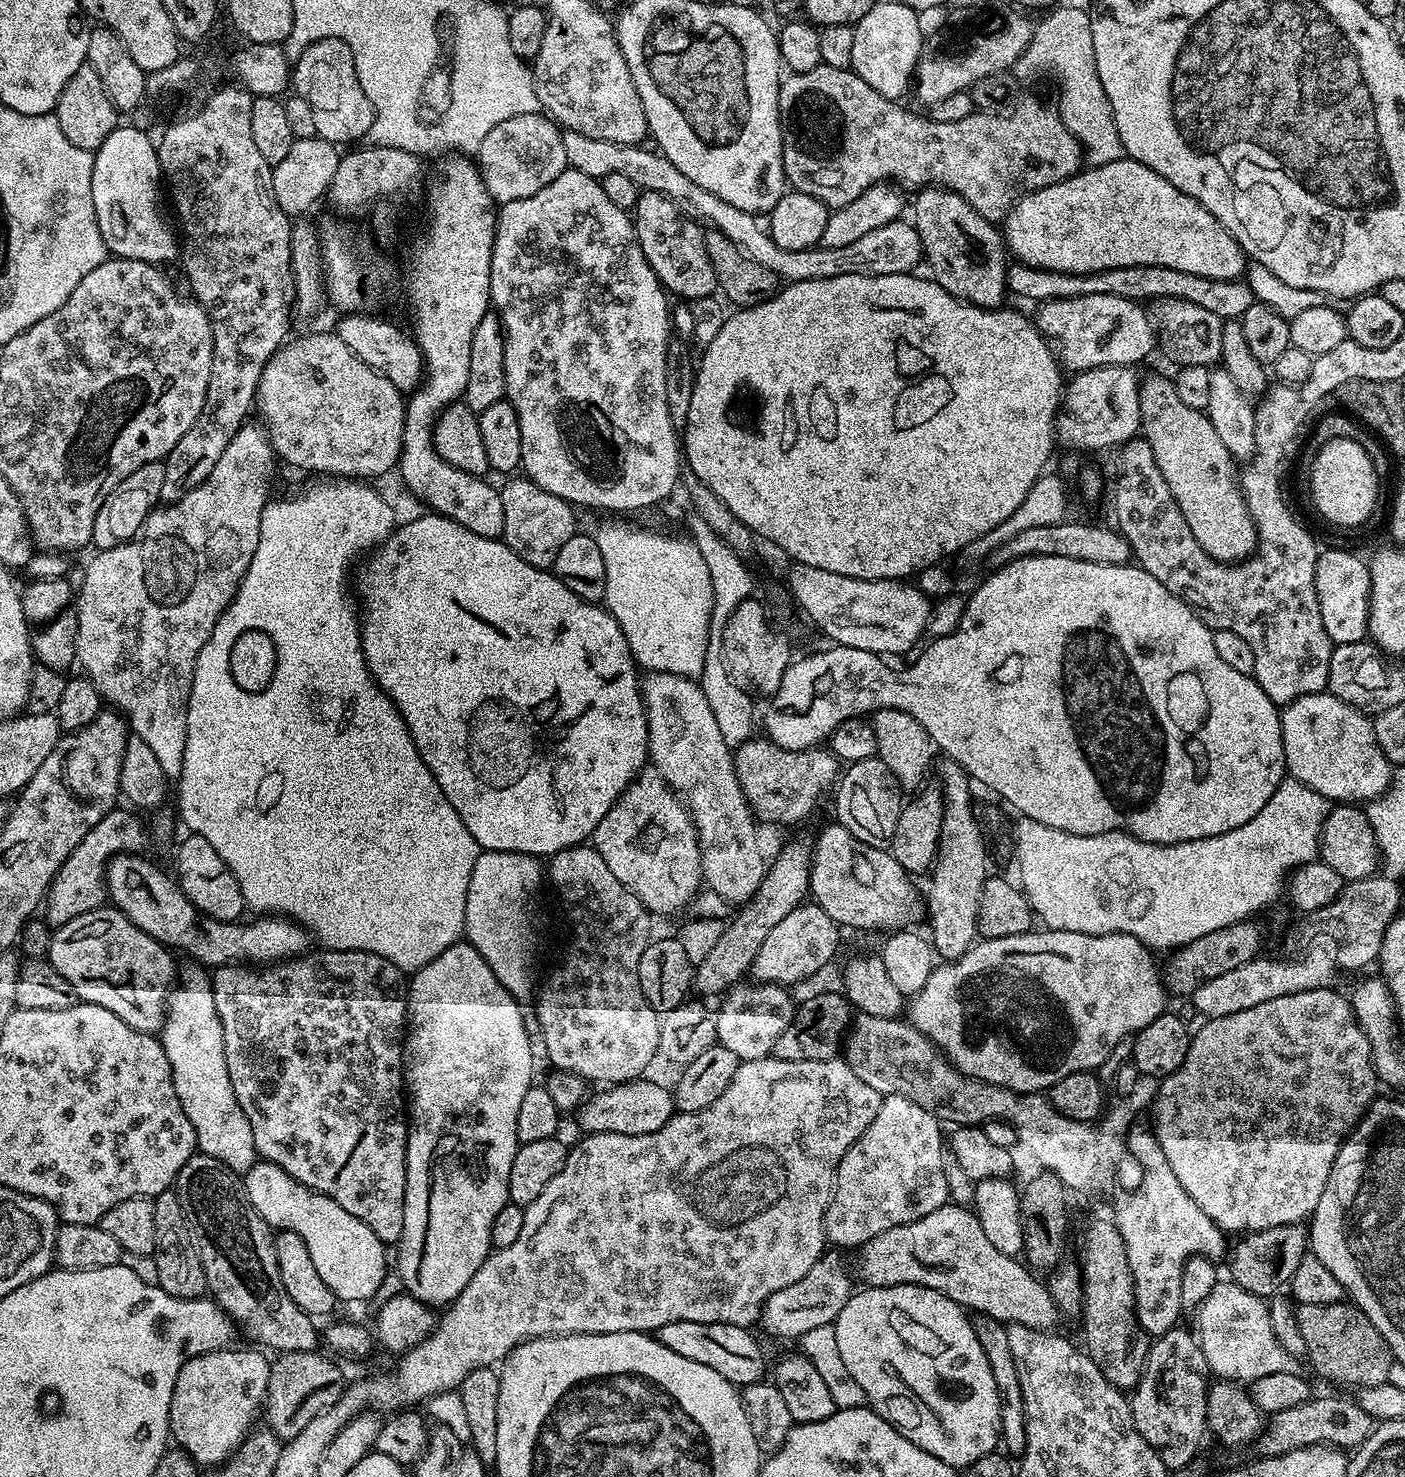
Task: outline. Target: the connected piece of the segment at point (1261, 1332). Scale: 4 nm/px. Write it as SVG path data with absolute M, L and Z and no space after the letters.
M1217 1282L1210 1292L1210 1298L1203 1300L1196 1309L1194 1319L1195 1331L1202 1346L1202 1354L1206 1354L1211 1375L1216 1375L1214 1377L1221 1381L1251 1382L1265 1374L1301 1371L1301 1361L1278 1342L1267 1303L1234 1283Z

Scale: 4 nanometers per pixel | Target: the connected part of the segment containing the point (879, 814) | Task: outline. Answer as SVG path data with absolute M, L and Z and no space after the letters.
M875 755L862 762L848 764L843 769L834 788L836 796L835 819L858 842L866 842L875 848L891 845L894 838L894 826L898 826L898 814L902 807L902 789L894 774L890 774L890 766Z

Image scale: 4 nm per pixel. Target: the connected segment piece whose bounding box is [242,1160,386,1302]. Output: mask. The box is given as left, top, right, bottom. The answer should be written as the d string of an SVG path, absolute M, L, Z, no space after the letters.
M260 1160L249 1172L243 1173L242 1183L248 1201L258 1210L258 1214L273 1230L297 1232L310 1249L310 1259L318 1270L318 1275L336 1295L337 1301L368 1300L379 1293L384 1284L384 1252L386 1246L354 1214L346 1214L338 1202L321 1192L302 1186L286 1170L274 1166L268 1160Z

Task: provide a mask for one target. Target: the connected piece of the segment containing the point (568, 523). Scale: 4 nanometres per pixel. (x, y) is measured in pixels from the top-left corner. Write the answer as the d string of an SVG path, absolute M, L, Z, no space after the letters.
M527 478L512 480L505 488L499 489L502 498L502 514L504 515L505 544L518 554L530 566L551 569L558 558L558 550L572 536L577 535L577 509L567 500L558 498L546 490L542 490L536 483Z

